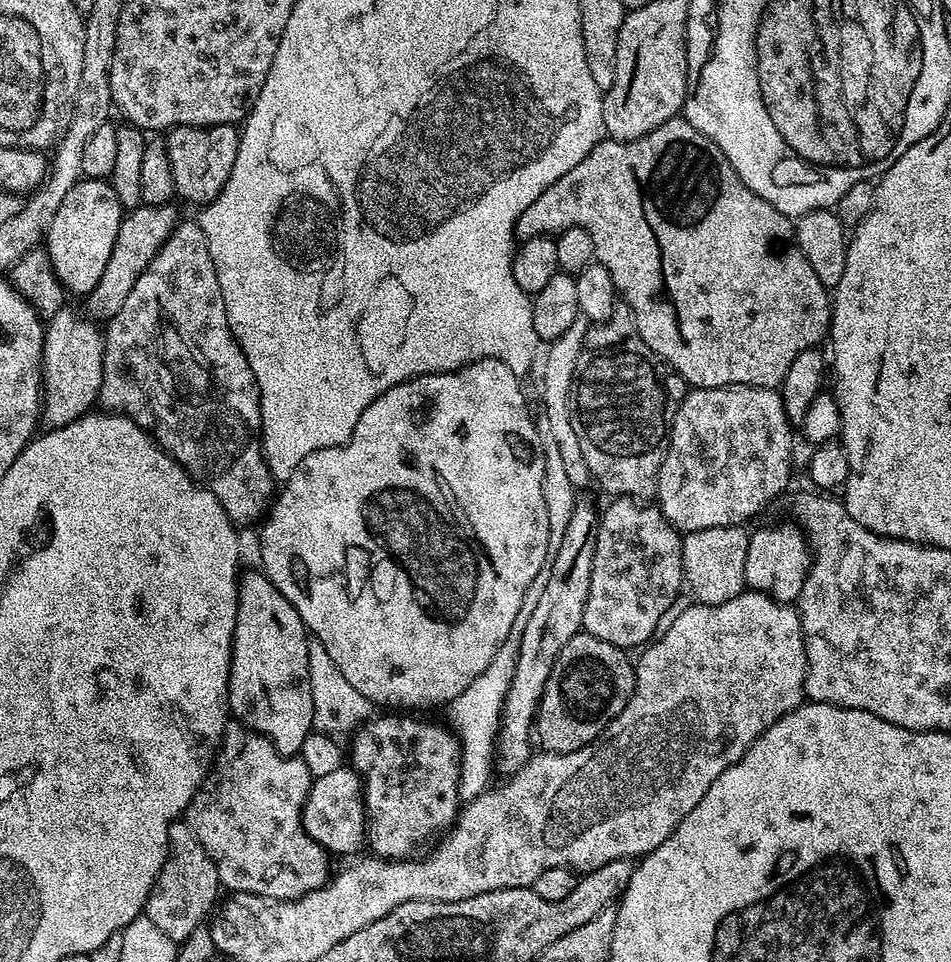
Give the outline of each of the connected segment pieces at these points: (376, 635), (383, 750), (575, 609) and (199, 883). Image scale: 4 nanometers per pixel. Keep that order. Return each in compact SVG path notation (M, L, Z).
M474 360L456 372L433 372L430 376L413 376L411 380L386 390L386 394L382 394L374 402L370 402L370 406L366 406L366 410L362 410L362 418L358 418L358 426L354 426L354 434L345 444L314 450L314 454L306 454L306 458L302 458L302 462L298 462L298 466L294 466L294 474L290 474L290 478L283 481L281 488L284 489L281 492L279 489L278 495L271 505L270 515L263 521L264 529L260 532L260 560L264 563L262 565L264 575L270 582L274 582L274 586L278 586L278 590L291 602L294 610L298 610L305 628L314 639L322 642L322 646L326 646L326 654L330 654L330 658L334 658L334 666L338 666L338 670L342 670L342 678L346 678L346 682L350 682L350 686L354 686L354 690L358 690L358 694L362 694L374 706L380 707L381 704L384 707L381 709L384 710L420 710L416 708L441 707L440 709L443 709L451 704L454 698L458 698L458 694L462 694L462 690L466 690L466 686L470 686L470 682L474 682L474 678L478 678L478 674L482 674L486 670L486 666L490 666L494 654L498 654L502 642L506 642L506 638L510 634L510 626L514 625L514 618L517 617L518 610L521 609L527 587L530 586L530 582L534 581L534 576L546 566L546 561L549 559L547 539L550 538L550 531L546 505L542 498L543 450L540 445L537 425L534 421L532 422L532 416L528 413L528 400L524 397L520 384L522 384L521 377L513 374L510 366L497 360Z
M416 714L380 715L384 716L378 717L379 715L377 715L375 718L365 720L363 725L357 728L351 737L352 761L350 761L350 764L363 781L364 810L367 817L367 847L381 860L406 860L417 855L416 847L423 840L430 839L429 841L431 841L433 838L439 837L456 822L457 815L462 807L460 798L460 741L451 727L445 726L443 723L441 723L442 725L435 724L432 720L419 720L416 717L419 715Z
M577 503L573 510L566 532L562 537L561 548L556 556L551 557L547 565L549 577L546 590L539 597L539 603L535 611L531 612L530 620L522 630L522 642L518 646L518 658L514 666L514 678L510 682L510 690L506 690L506 698L500 715L500 733L496 736L496 754L494 768L497 773L511 774L527 762L528 757L534 752L534 721L536 711L540 708L540 699L544 693L546 682L554 670L554 662L558 662L558 654L562 654L562 646L570 642L584 627L584 615L586 614L586 598L590 598L590 570L594 566L594 546L598 538L598 526L601 513L596 512L592 504Z
M177 822L170 826L168 847L168 859L164 861L150 890L148 901L144 903L144 912L150 922L154 922L158 930L162 930L162 934L174 941L183 942L205 923L206 917L217 907L216 895L222 892L222 885L210 854L206 854L206 850L188 829L187 824Z

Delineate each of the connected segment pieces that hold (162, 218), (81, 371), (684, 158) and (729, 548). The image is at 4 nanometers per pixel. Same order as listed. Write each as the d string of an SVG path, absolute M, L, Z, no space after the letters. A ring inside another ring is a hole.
M171 203L144 204L131 209L120 221L118 238L114 238L114 250L110 250L110 259L106 262L106 270L102 270L102 278L98 278L98 286L87 293L88 308L86 312L93 321L107 322L118 310L122 310L130 290L134 290L134 282L150 266L150 262L158 254L158 250L172 236L176 229L178 217Z
M65 306L46 320L40 375L42 377L42 420L45 425L48 423L49 429L61 428L88 415L100 398L100 387L104 377L104 333L83 311L80 312L75 312L71 306Z
M683 118L667 120L658 126L658 130L650 130L637 140L613 140L605 138L601 140L574 170L562 174L558 182L546 186L522 214L518 214L518 222L514 233L517 241L529 240L535 236L551 236L570 230L571 228L581 228L590 234L594 242L595 263L606 266L610 270L610 278L614 278L619 299L632 312L632 317L636 323L638 334L650 350L660 357L673 373L676 372L692 388L726 388L729 384L753 384L759 388L779 389L780 384L786 378L786 370L790 370L794 358L802 354L802 350L817 347L820 339L827 337L830 332L832 322L832 297L829 289L818 282L818 274L806 262L806 254L802 254L800 247L796 245L794 235L794 224L787 216L783 216L766 198L758 198L742 178L730 166L726 154L710 142L704 133L694 130L690 122Z
M735 524L734 526L710 526L710 530L694 530L683 533L682 562L684 563L684 578L686 588L693 592L695 599L701 604L721 604L730 602L730 598L738 598L738 594L745 591L746 585L746 550L750 532L747 527Z

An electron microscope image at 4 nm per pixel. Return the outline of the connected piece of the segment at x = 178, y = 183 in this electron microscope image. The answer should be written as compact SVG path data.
M234 124L214 126L182 126L167 133L166 143L170 158L170 174L174 174L176 196L188 204L203 206L222 194L222 186L234 170L234 158L238 154L240 132Z

